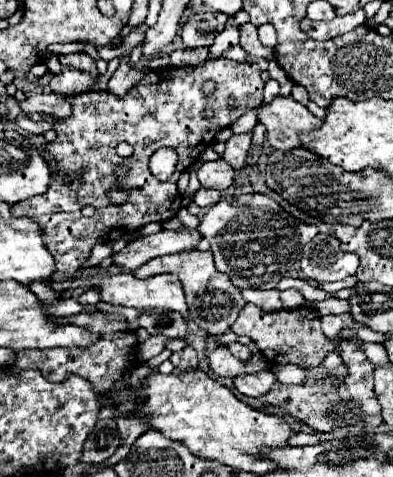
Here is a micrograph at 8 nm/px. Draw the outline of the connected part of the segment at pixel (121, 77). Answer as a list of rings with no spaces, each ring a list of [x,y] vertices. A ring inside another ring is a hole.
[[[129,56],[121,58],[121,66],[117,68],[117,72],[111,76],[109,80],[109,92],[119,96],[119,94],[125,94],[135,82],[143,80],[143,76],[146,76],[147,72],[143,70],[137,70],[137,68],[129,68]]]

